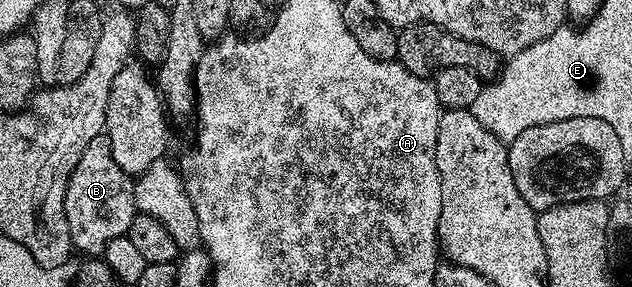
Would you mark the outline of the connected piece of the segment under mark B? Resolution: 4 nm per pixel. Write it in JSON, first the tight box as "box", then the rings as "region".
{"box":[64,132,134,255],"region":[[[103,132],[84,147],[80,163],[72,171],[66,188],[64,211],[68,219],[70,243],[82,255],[105,254],[112,239],[124,237],[134,214],[134,181],[120,169],[112,155],[112,143]]]}

